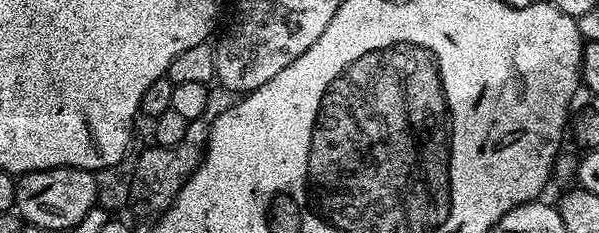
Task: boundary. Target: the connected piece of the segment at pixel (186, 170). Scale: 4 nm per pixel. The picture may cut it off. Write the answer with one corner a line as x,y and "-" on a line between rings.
222,87
210,88
203,115
199,115
199,119
189,123
187,135
183,135
179,143
171,147
154,144
153,149
145,149
138,155
137,165
132,166
131,173
136,175
137,189
141,189
141,193
153,193
153,197
161,197
161,193
169,193
172,201
176,199
177,192
185,188
187,179
191,179
191,175
201,166
201,160
205,158
205,148
209,143
209,132
217,117
231,107
229,99
231,93
228,90

